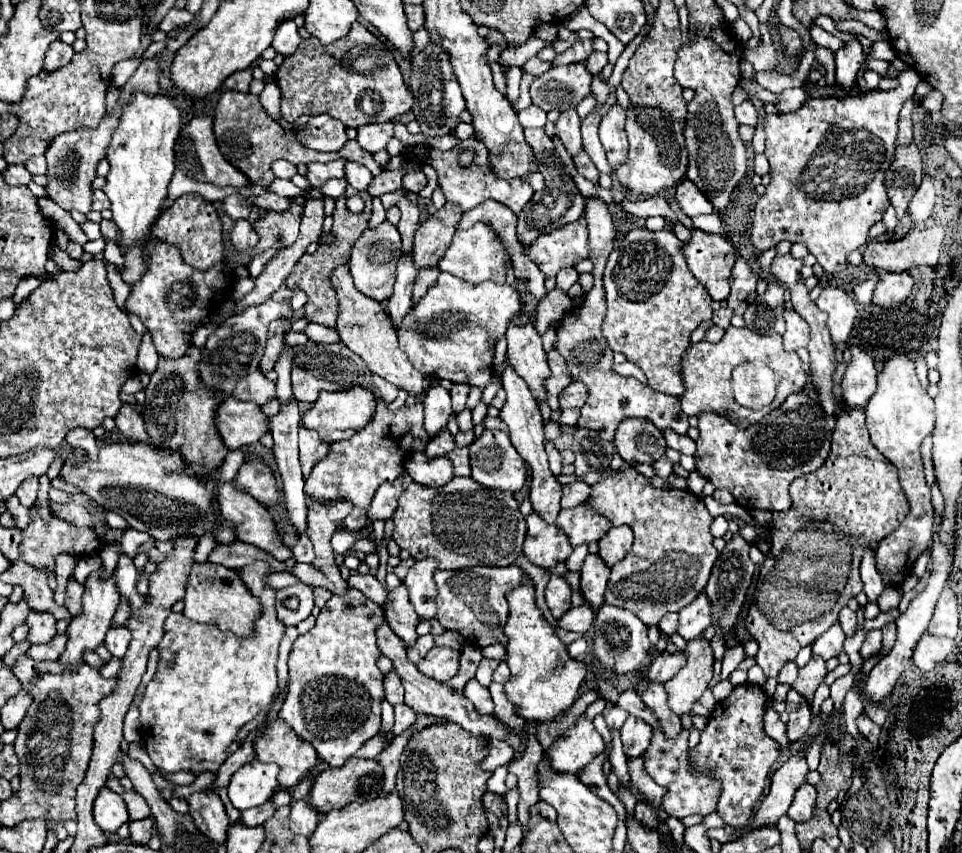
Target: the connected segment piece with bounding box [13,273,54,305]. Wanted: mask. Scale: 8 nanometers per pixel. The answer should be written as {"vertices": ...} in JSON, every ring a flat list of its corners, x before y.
{"vertices":[[45,273,44,275,37,278,28,277,22,279,19,282,13,296,15,304,19,305,22,301,24,301,24,299,27,299,28,295,30,295,30,293,41,284,42,280,44,281,50,279,53,276,54,274,52,273]]}

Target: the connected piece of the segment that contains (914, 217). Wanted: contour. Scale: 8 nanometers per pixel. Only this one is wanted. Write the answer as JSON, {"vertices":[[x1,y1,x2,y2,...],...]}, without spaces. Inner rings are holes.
{"vertices":[[924,175,922,185,918,187,916,195,912,197,912,201,908,205,908,215,910,215,912,225,924,223,932,215,934,199,936,199,936,191,934,191,934,185,932,185,932,177]]}

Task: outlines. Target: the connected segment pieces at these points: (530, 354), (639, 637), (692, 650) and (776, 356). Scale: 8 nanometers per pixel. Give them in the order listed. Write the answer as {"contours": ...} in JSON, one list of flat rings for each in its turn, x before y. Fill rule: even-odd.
{"contours":[[[526,323,522,327,510,325,506,341,506,357,510,367,514,367,514,371,526,381,534,399,538,403,546,403,548,391,544,387,544,381,550,375,550,367,546,361,546,353,542,349,542,339,534,329,534,323]],[[604,603,602,609,596,613,594,621,594,653,598,655,600,663,606,669,612,669,616,673,628,673,628,671,638,671,642,663,648,657,650,651,650,641,648,641,648,627,630,611,622,607,614,607]],[[694,639,686,645,686,665,666,683,668,705,676,715,684,715,692,711,692,705,702,697,714,667,712,647,704,639]],[[728,327,724,337,718,343,700,341,694,347,690,347,686,351,686,355,682,357,682,377,684,377,684,387,686,387,686,391,682,395,682,413,698,415,704,411,712,411,712,413,724,415,726,419,730,419,732,423,736,423,742,429,756,423,756,419,764,417,768,413,766,409,752,411,748,407,742,407,734,401,734,395,730,393,730,373,736,365,746,363,746,361,762,361,780,377,778,393,766,409,780,407,780,403,786,401,788,395,800,393,806,385,808,377,806,377,806,371,802,367,802,361,798,359,798,355,794,351,788,353,782,349,782,337,780,335,758,335,746,327,742,327,742,329]]]}

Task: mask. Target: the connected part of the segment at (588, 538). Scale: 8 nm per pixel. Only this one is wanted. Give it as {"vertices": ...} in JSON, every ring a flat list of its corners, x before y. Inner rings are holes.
{"vertices":[[584,503,578,505,576,509,562,509,556,519,556,525,566,533,572,547,600,541,612,527,612,523,606,517,598,515]]}

